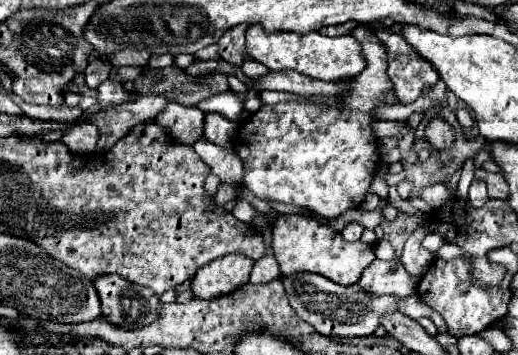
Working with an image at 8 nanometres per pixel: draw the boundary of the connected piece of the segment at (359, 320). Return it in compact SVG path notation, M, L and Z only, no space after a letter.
M293 273L289 277L283 277L283 285L289 297L289 305L295 309L295 313L311 323L319 333L327 337L367 337L373 335L373 331L381 325L381 317L389 313L399 311L401 297L385 295L385 297L373 297L373 293L365 293L357 289L355 285L337 285L321 275L313 273Z

